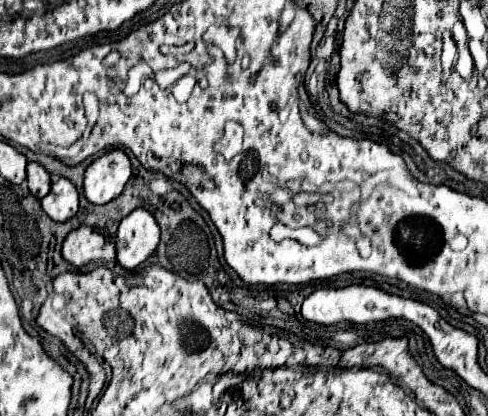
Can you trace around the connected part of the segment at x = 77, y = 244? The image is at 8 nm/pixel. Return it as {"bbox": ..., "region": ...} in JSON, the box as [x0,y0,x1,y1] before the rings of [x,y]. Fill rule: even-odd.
{"bbox":[63,226,115,268],"region":[[[81,226],[65,238],[63,258],[75,268],[85,268],[93,262],[109,266],[115,260],[115,242],[89,226]]]}

